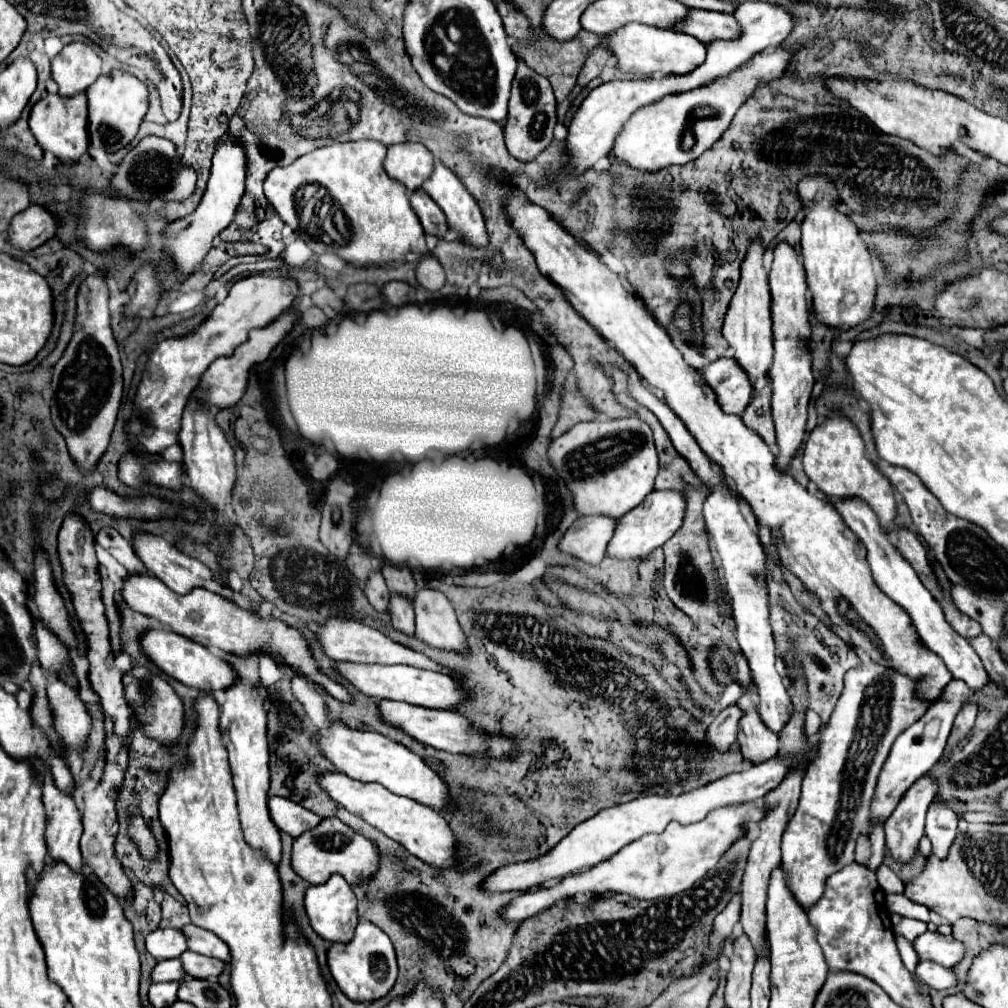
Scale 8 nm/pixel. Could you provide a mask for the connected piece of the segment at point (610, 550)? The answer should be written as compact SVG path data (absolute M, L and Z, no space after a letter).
M653 489L641 505L637 505L635 509L631 509L627 515L623 515L619 519L619 525L615 529L615 537L611 539L609 547L607 547L607 555L611 557L619 557L619 559L643 559L647 557L653 549L661 547L667 539L671 539L671 535L675 535L675 531L683 525L683 517L685 517L685 495L681 491L657 491Z

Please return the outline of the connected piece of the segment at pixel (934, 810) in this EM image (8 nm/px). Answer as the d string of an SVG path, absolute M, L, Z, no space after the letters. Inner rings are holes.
M935 801L927 811L925 835L933 843L933 855L943 859L949 853L951 841L957 837L957 813L953 813L945 803Z

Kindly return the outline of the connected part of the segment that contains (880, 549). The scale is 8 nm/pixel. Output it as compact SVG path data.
M829 499L835 509L843 515L843 519L847 521L847 527L851 527L851 531L863 541L863 545L867 547L867 561L871 565L871 571L873 571L873 577L875 577L875 583L881 587L881 591L891 597L893 601L897 601L911 617L913 625L917 627L919 631L919 637L921 641L931 649L935 651L947 665L947 669L953 673L955 679L961 679L965 681L971 689L975 691L981 691L987 683L991 683L991 677L987 675L979 655L975 653L975 649L963 639L959 637L951 625L947 625L947 619L943 617L943 611L939 609L939 605L935 605L931 593L927 593L927 589L923 587L923 583L919 581L917 573L913 571L913 567L901 557L901 553L889 543L889 537L887 533L883 533L879 529L879 521L875 517L875 513L871 511L871 507L867 507L863 501L855 501L855 499L847 499L847 501L833 501Z

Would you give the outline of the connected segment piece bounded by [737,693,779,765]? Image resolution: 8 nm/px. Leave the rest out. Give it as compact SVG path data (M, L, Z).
M751 693L741 695L737 707L745 711L743 721L739 721L739 737L737 737L745 761L757 765L767 759L773 759L775 753L779 753L779 737L761 723Z

